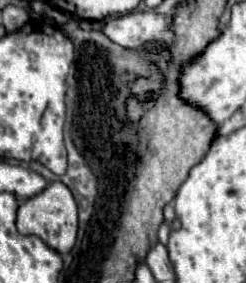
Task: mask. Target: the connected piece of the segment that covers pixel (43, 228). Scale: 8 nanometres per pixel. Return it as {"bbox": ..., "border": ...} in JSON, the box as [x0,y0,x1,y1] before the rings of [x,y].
{"bbox":[17,181,77,255],"border":[[[55,181],[35,197],[25,199],[17,209],[17,231],[21,235],[35,235],[59,255],[67,255],[77,237],[77,205],[71,191],[63,183]]]}

